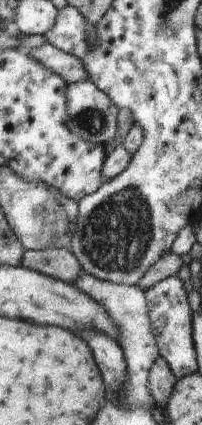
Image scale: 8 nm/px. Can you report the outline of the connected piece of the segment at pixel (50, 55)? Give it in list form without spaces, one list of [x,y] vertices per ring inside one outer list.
[[[47,43],[30,54],[33,58],[41,60],[49,70],[61,74],[70,84],[79,84],[79,82],[90,80],[89,70],[81,57],[71,54],[71,52],[65,52],[54,44]]]

